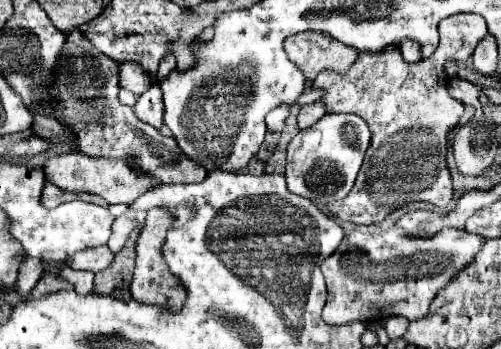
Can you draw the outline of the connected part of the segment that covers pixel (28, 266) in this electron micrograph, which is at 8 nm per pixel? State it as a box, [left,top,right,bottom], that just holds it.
[16,257,44,297]

